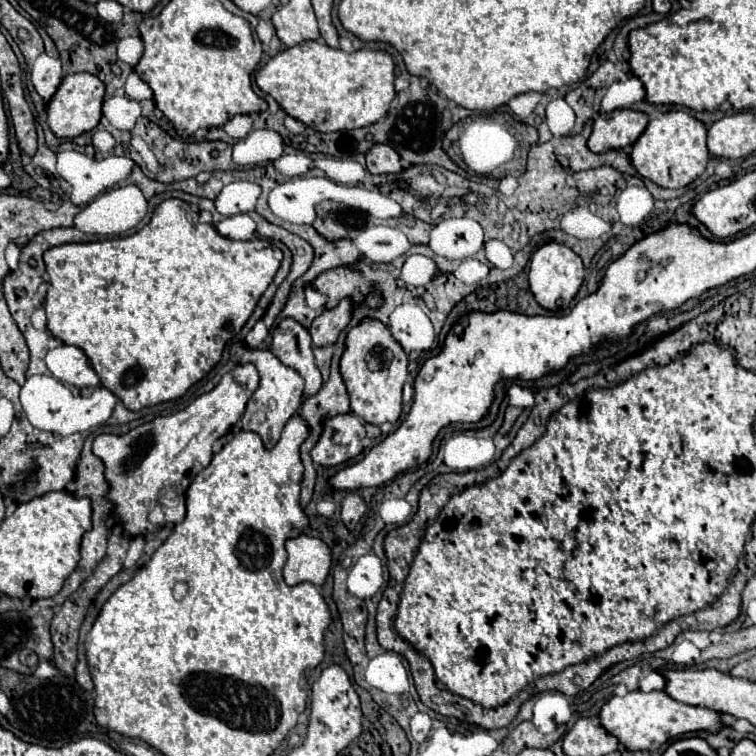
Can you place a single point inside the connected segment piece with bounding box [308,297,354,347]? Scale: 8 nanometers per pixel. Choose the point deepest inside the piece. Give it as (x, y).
(325, 329)

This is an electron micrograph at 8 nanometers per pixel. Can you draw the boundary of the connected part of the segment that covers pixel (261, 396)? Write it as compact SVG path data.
M236 345L234 353L240 357L240 361L248 361L256 365L260 373L260 385L254 391L252 399L246 405L246 411L242 415L242 429L256 431L266 447L274 447L274 443L280 439L280 433L288 419L300 409L302 405L302 391L304 391L304 379L292 369L286 367L270 349L248 349L244 345Z

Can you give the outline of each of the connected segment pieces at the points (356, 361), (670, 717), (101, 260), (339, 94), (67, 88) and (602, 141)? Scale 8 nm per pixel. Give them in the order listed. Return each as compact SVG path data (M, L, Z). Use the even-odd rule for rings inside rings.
M364 319L358 327L348 331L346 351L340 361L344 383L350 391L350 409L366 423L380 425L384 421L396 423L402 413L402 387L408 377L408 357L400 343L390 335L386 325L376 319ZM374 353L374 369L368 367L368 355Z
M630 691L624 697L612 697L600 711L600 725L616 735L620 743L630 751L656 751L666 741L680 737L684 733L694 731L708 731L708 733L720 733L724 729L724 721L720 713L706 709L706 707L694 707L680 703L672 699L666 691Z
M164 199L150 223L128 237L118 237L118 239L104 239L104 241L92 241L92 243L64 243L58 247L52 247L44 253L44 263L46 263L46 273L48 273L48 295L46 295L46 317L48 317L48 331L62 339L68 345L80 347L94 371L100 377L100 383L110 389L130 411L140 411L142 407L152 407L164 401L174 401L181 398L195 383L202 380L222 357L222 351L226 347L226 343L244 327L244 323L248 321L248 317L252 315L258 299L262 297L262 293L268 289L268 285L272 283L278 267L281 265L283 253L280 249L273 246L269 241L263 238L254 238L247 241L239 241L226 239L222 237L214 225L210 223L200 223L198 221L198 213L190 209L190 205L182 199Z
M302 41L284 49L256 71L256 83L264 93L272 95L288 115L322 133L368 127L386 117L396 97L394 79L390 53L380 49L346 53L320 41Z
M92 73L66 75L58 91L46 105L48 127L52 129L56 137L64 137L64 139L72 139L86 131L92 131L100 123L100 117L102 117L102 99L104 99L104 83L96 75Z
M618 109L602 113L594 121L592 137L588 141L590 151L604 153L610 149L622 149L634 145L648 125L648 115L634 109Z

